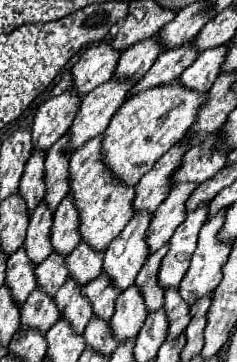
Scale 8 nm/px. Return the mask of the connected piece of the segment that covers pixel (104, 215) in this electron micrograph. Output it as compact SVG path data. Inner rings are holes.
M101 136L87 142L75 150L69 160L69 196L79 212L79 236L85 244L89 244L95 252L105 252L113 238L121 234L127 222L133 218L131 198L135 196L135 188L119 184L111 178L109 170L101 162ZM95 178L95 184L93 184Z

